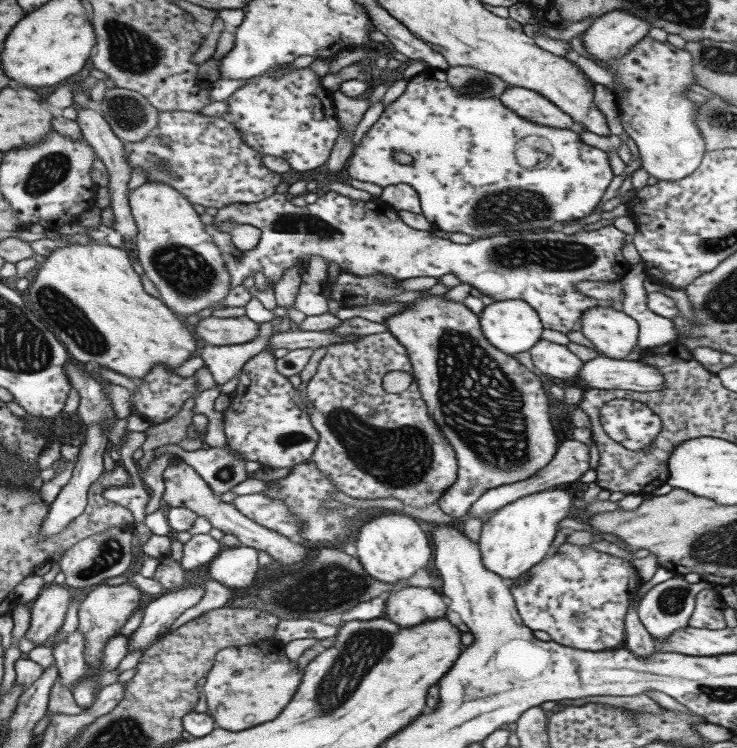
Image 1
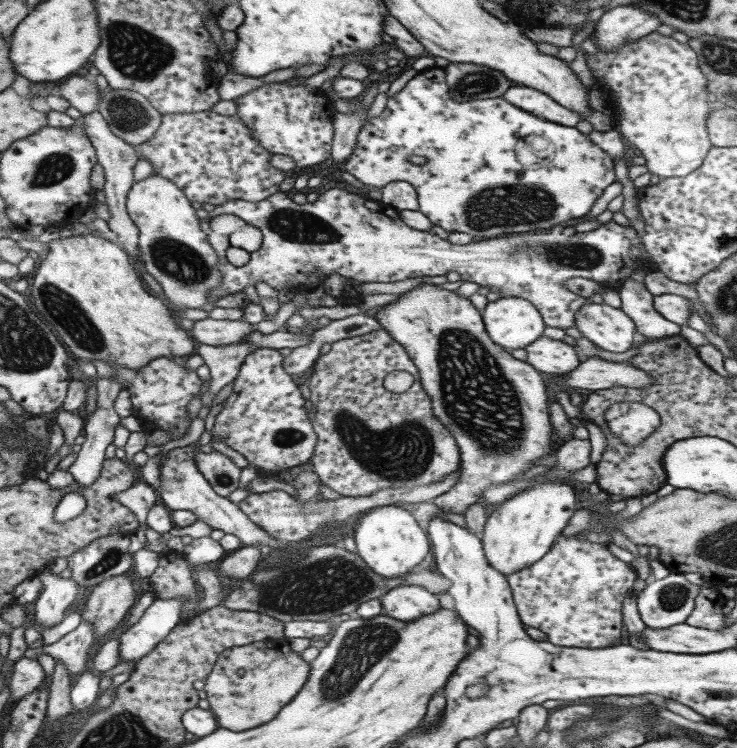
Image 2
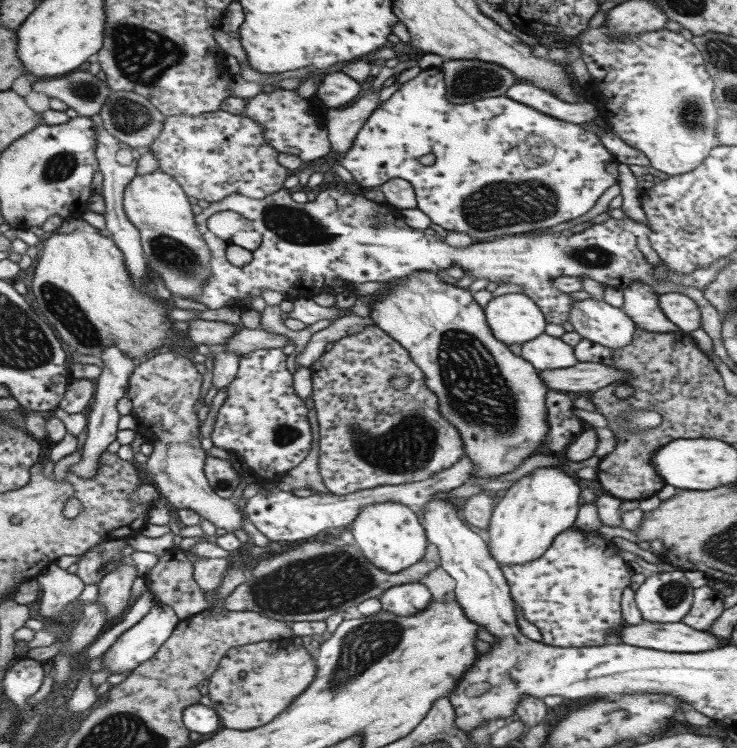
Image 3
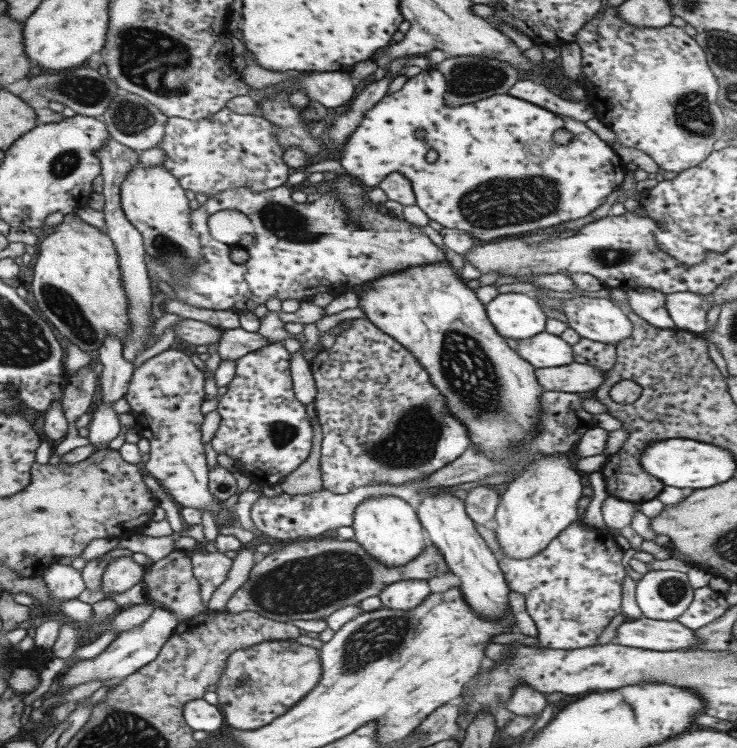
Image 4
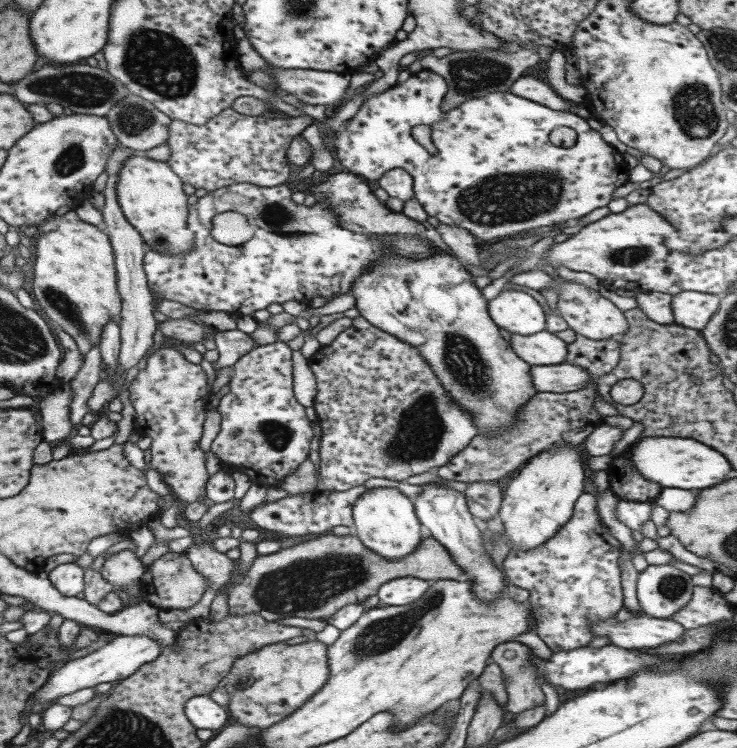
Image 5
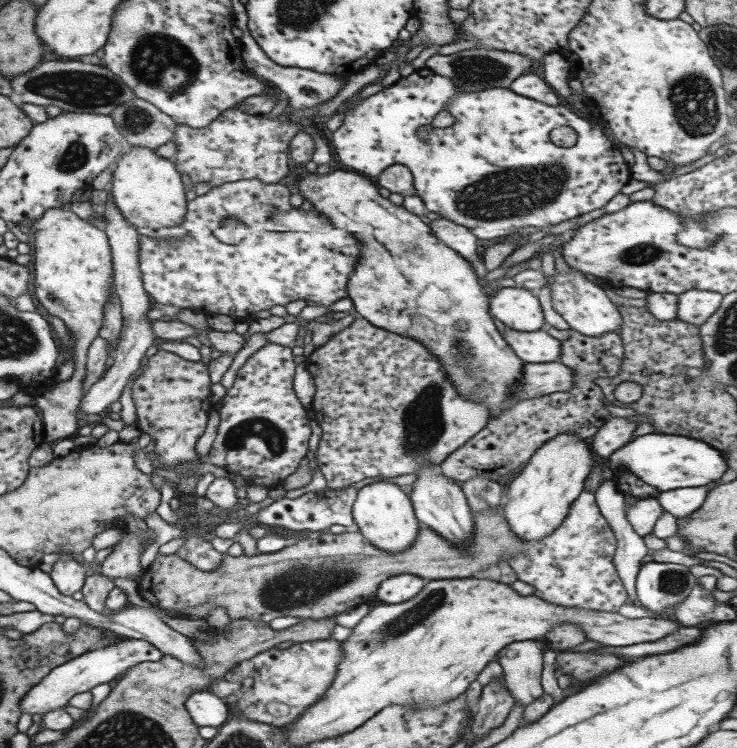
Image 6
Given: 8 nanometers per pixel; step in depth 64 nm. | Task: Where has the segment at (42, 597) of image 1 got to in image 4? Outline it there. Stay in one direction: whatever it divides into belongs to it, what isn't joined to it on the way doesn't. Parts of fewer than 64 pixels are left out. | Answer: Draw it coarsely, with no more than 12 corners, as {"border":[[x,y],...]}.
{"border":[[52,563],[41,575],[54,603],[83,592],[81,573]]}

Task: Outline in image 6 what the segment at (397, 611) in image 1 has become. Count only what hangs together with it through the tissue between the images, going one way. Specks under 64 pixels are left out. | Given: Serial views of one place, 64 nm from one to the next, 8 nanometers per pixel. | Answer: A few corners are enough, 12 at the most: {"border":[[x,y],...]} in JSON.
{"border":[[412,574],[382,580],[374,596],[399,604],[413,598],[425,579]]}

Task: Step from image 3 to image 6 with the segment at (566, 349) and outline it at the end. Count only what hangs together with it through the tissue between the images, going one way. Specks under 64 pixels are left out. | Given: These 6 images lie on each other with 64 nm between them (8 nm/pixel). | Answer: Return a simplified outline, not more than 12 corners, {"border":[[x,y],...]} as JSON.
{"border":[[503,326],[503,341],[523,363],[556,361],[561,342],[541,328]]}

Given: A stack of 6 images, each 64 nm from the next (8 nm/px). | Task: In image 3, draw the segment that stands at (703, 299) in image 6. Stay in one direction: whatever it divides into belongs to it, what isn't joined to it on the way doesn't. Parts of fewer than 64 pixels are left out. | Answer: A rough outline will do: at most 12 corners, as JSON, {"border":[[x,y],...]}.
{"border":[[677,292],[658,295],[663,314],[682,332],[699,330],[699,308]]}

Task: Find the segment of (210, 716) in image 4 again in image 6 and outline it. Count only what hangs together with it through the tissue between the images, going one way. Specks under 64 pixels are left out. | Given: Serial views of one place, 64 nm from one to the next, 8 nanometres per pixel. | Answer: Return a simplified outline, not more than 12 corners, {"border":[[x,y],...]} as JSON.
{"border":[[210,691],[193,692],[185,710],[197,726],[221,726],[227,705]]}

